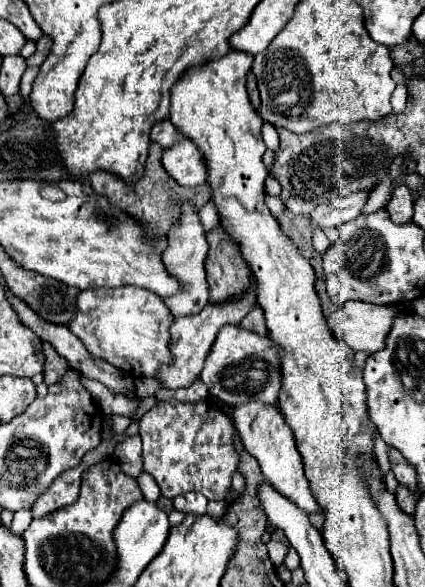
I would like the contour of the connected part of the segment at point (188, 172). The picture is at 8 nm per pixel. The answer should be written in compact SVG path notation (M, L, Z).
M183 139L179 145L173 145L171 149L165 149L161 163L169 177L183 187L197 187L207 179L203 155L199 155L195 145L191 145L187 139Z

